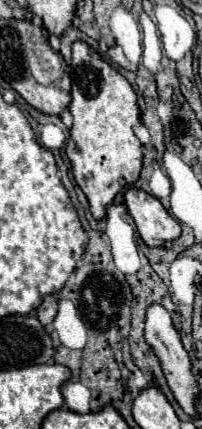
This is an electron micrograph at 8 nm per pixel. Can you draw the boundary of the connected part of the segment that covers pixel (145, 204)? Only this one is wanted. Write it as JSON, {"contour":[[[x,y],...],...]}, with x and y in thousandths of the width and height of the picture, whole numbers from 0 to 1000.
{"contour":[[[649,434],[609,452],[609,466],[649,508],[668,513],[698,559],[728,573],[807,573],[817,564],[886,555],[896,522],[807,485],[807,476],[767,457]]]}

